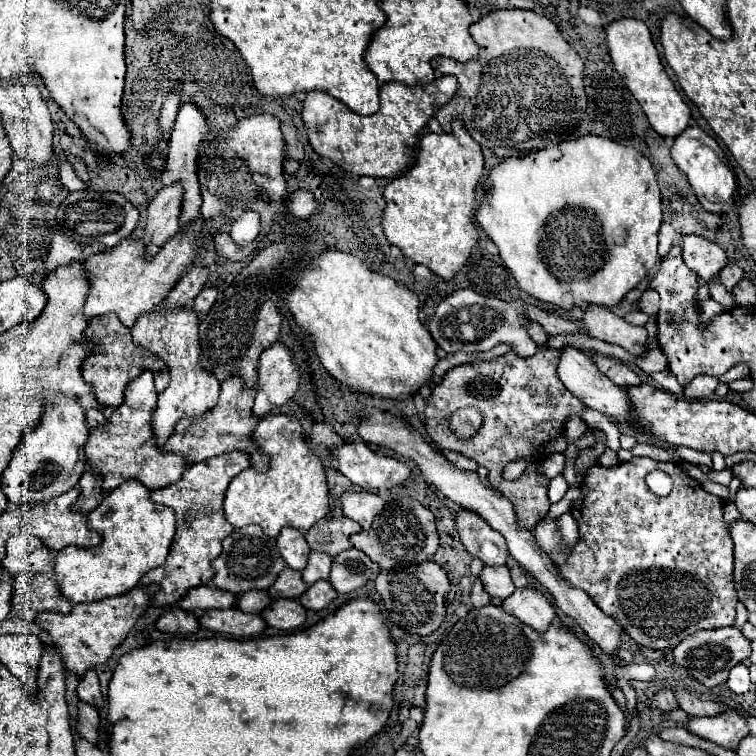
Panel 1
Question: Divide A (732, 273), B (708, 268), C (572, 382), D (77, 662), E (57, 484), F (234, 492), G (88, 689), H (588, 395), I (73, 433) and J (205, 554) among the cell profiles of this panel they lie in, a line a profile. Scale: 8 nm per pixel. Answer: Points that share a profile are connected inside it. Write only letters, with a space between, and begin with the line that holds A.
A
B
C H
D
E I
F
G
J

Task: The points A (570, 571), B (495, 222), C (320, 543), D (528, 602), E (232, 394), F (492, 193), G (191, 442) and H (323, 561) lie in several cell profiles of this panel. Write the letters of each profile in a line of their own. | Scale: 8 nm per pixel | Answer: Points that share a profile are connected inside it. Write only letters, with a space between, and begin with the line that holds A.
A
B F
C
D
E G
H

